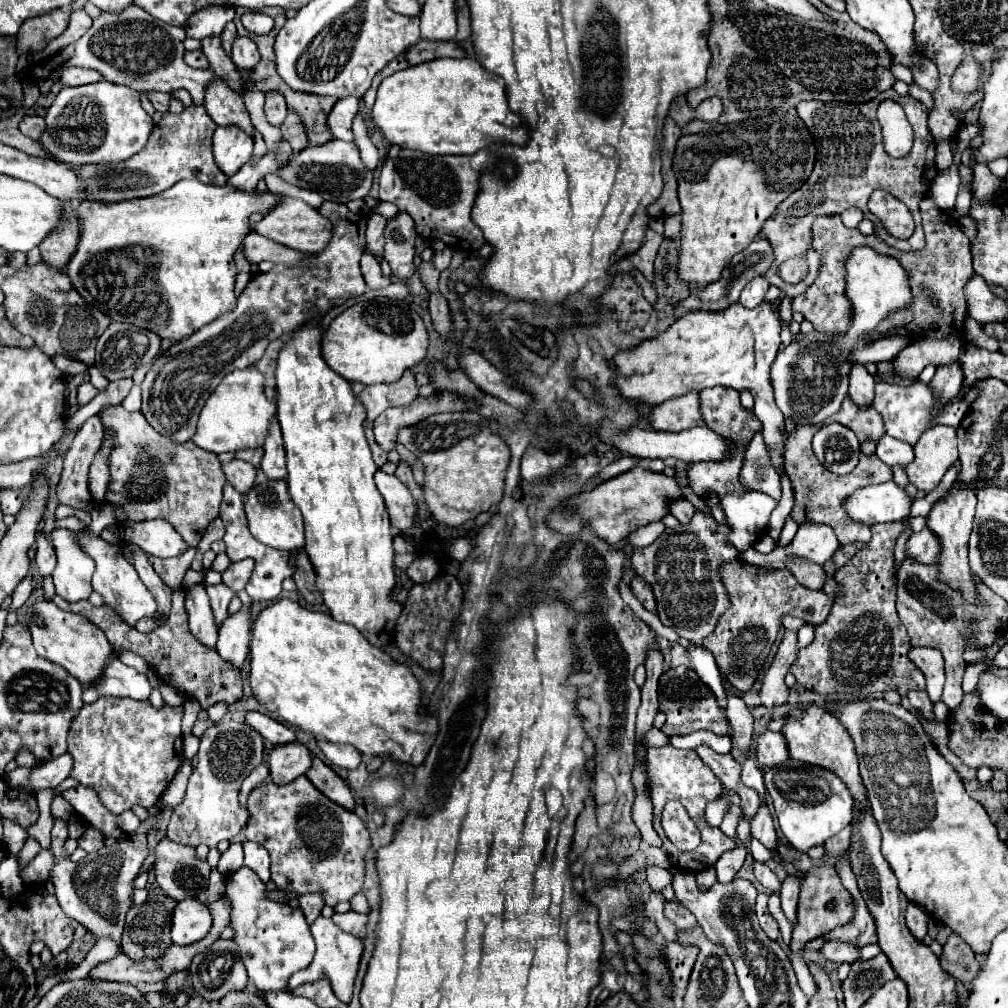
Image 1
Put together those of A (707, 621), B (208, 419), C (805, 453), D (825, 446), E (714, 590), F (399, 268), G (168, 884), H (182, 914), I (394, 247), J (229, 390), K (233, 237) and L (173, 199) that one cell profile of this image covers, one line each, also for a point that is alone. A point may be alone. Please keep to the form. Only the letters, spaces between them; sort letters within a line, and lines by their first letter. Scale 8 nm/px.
A E
B J
C
D
F I
G
H
K L

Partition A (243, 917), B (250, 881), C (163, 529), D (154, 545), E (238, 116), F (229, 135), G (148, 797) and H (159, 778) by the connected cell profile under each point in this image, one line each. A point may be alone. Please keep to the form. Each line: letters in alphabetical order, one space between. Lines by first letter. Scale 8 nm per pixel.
A B
C D
E
F
G H

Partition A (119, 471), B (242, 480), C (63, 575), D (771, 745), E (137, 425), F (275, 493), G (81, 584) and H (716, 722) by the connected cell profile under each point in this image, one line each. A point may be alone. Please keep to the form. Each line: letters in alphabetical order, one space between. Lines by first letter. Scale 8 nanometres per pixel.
A E
B
C G
D
F
H

